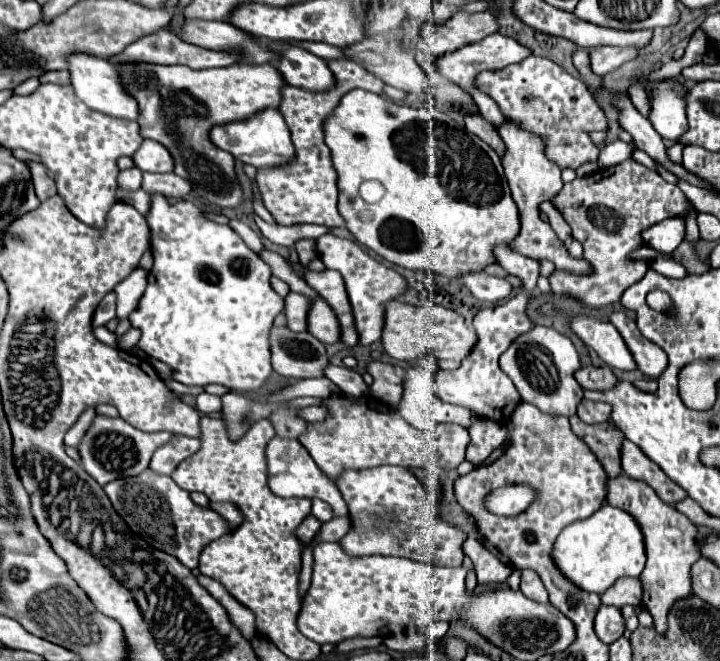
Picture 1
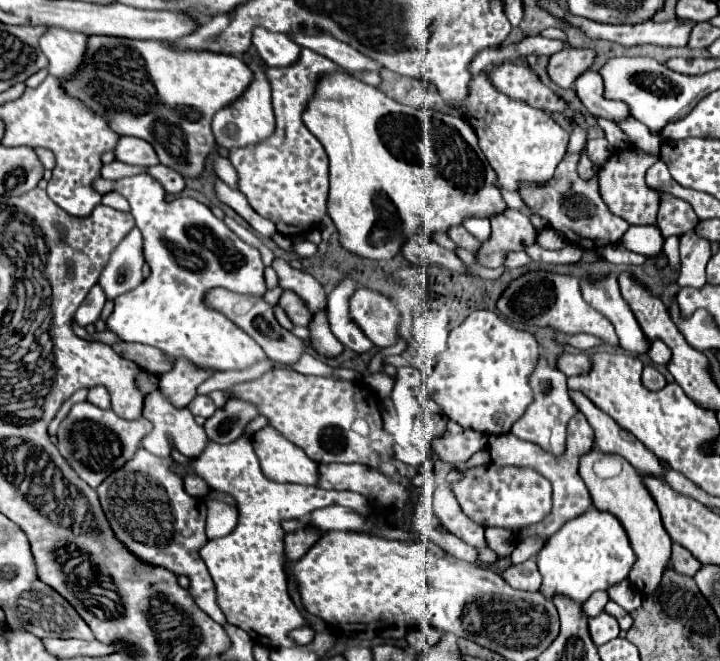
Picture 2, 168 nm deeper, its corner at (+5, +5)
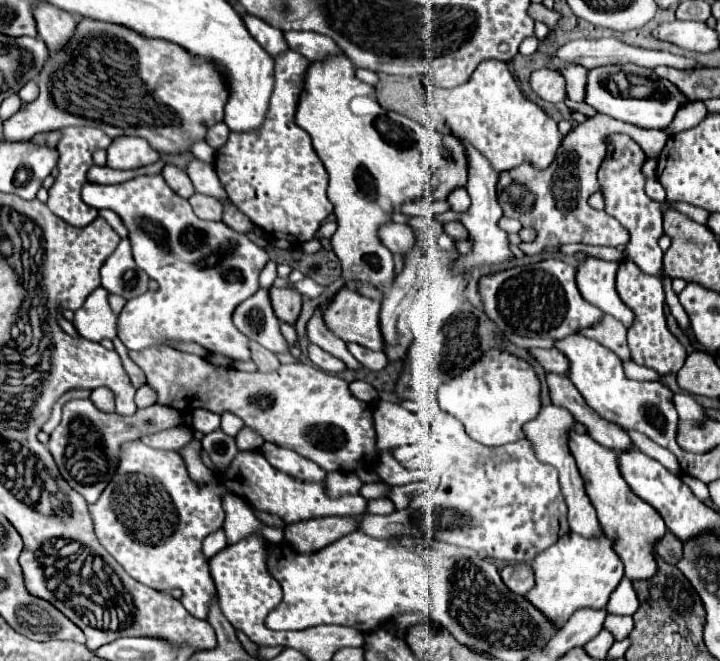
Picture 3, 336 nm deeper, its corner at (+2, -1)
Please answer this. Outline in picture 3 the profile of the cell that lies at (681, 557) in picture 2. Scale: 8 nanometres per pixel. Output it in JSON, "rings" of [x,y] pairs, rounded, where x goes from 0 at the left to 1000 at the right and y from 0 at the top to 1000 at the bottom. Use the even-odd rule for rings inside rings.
{"rings":[[[928,805],[928,808],[911,823],[911,835],[914,835],[928,853],[942,853],[944,841],[947,841],[947,820]]]}

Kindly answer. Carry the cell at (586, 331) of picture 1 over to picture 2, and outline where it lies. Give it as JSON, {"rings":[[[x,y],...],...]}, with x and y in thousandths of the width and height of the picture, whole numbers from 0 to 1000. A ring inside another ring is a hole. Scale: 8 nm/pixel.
{"rings":[[[740,408],[732,411],[713,427],[696,442],[690,454],[690,469],[699,475],[699,481],[715,493],[715,496],[771,496],[785,505],[824,505],[829,511],[838,511],[846,523],[860,523],[857,505],[851,499],[851,490],[826,466],[821,466],[804,436],[804,424],[788,415],[771,415],[771,411],[757,411],[757,408]]]}

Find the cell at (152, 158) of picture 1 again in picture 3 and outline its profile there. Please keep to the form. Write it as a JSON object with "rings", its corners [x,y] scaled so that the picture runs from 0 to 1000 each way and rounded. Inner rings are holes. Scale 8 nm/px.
{"rings":[[[167,206],[150,224],[150,251],[164,257],[183,257],[203,248],[211,248],[222,239],[217,227],[200,209]]]}

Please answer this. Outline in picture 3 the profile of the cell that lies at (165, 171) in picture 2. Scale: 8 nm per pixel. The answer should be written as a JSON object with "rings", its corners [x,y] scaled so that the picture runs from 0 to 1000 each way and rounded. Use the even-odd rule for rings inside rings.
{"rings":[[[231,248],[231,251],[225,254],[225,266],[228,266],[231,278],[233,278],[247,297],[264,300],[264,297],[269,293],[269,281],[267,281],[267,275],[264,275],[264,269],[261,269],[261,263],[258,263],[256,257]]]}

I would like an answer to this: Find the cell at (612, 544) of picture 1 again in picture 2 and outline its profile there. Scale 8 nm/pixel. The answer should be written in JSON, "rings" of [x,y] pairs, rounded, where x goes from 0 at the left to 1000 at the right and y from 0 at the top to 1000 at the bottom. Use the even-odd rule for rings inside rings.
{"rings":[[[824,769],[782,793],[751,829],[746,841],[746,856],[754,871],[749,896],[763,908],[771,902],[788,902],[796,911],[810,914],[824,896],[843,893],[868,877],[879,850],[882,838],[860,787],[846,775]]]}

